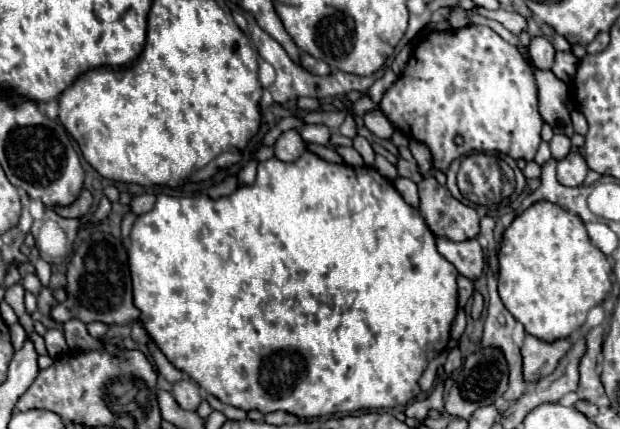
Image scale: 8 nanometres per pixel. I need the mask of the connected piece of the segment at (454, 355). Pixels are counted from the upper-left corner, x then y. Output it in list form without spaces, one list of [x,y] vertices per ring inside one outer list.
[[[454,348],[454,350],[448,352],[448,360],[446,360],[446,364],[444,364],[444,370],[450,374],[450,372],[454,372],[454,370],[460,368],[460,366],[462,366],[462,354],[460,354],[458,348]]]

